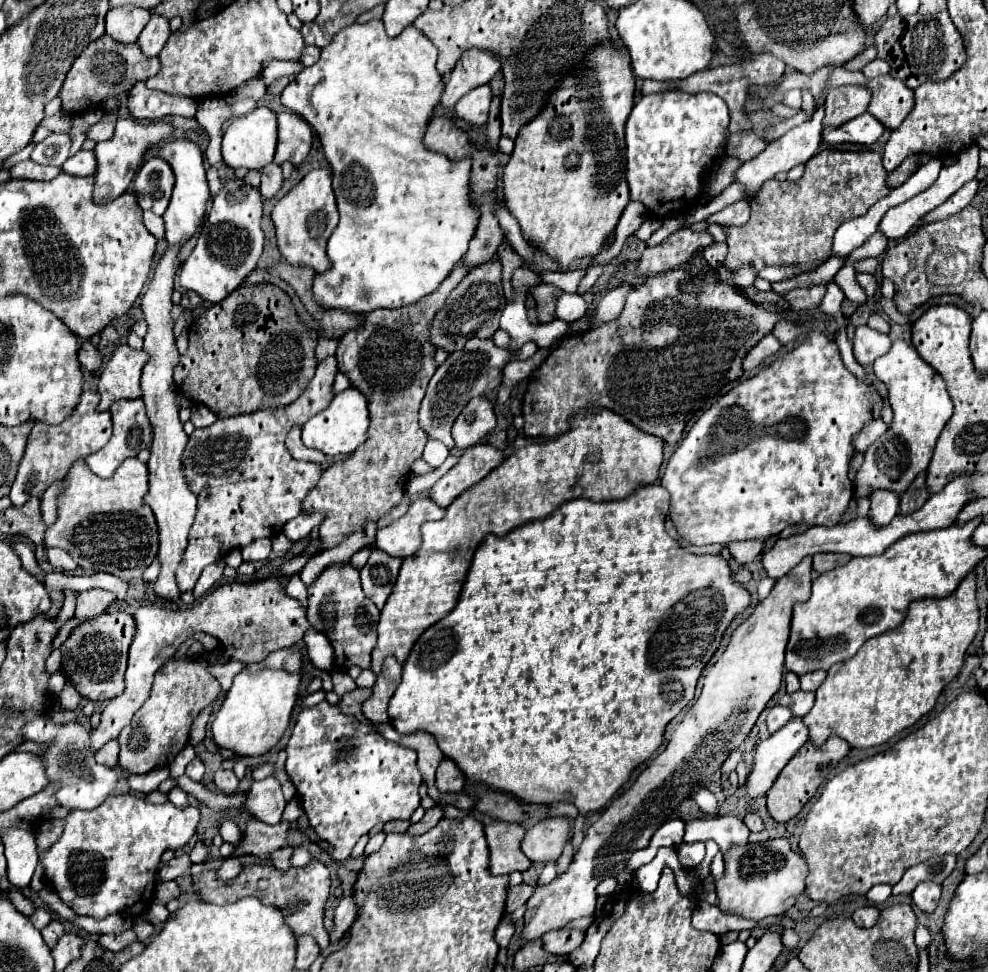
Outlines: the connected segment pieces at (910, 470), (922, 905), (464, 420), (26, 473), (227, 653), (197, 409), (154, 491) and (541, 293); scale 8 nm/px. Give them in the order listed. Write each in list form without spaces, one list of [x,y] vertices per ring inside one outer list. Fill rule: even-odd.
[[[896,340],[890,352],[874,362],[874,374],[888,388],[888,400],[894,418],[884,436],[864,452],[864,462],[852,482],[856,486],[854,498],[870,498],[874,490],[892,490],[896,494],[904,494],[910,482],[920,472],[926,472],[936,440],[950,420],[954,408],[944,380],[932,366],[920,360],[916,350],[904,340]]]
[[[922,882],[914,888],[912,892],[912,900],[914,904],[922,910],[922,912],[934,912],[938,898],[940,898],[940,884],[936,882]]]
[[[472,398],[460,412],[456,424],[452,426],[456,448],[470,448],[478,444],[490,430],[494,430],[494,426],[496,426],[496,416],[490,400]]]
[[[84,390],[80,404],[76,406],[74,414],[68,420],[64,420],[58,426],[50,426],[44,422],[34,424],[34,428],[28,436],[24,458],[20,462],[16,480],[10,490],[10,500],[14,506],[24,506],[28,502],[28,498],[32,498],[32,496],[40,498],[50,484],[54,484],[56,480],[62,480],[64,474],[68,474],[72,462],[86,458],[88,454],[94,454],[110,440],[110,436],[112,436],[110,412],[96,412],[98,402],[100,402],[98,392]]]
[[[270,576],[266,580],[240,582],[230,580],[218,584],[210,594],[200,598],[191,607],[170,610],[158,606],[140,606],[134,610],[136,636],[130,646],[128,670],[126,670],[126,690],[124,694],[110,700],[102,712],[98,728],[90,732],[90,752],[96,754],[106,742],[118,738],[120,730],[128,726],[136,710],[146,702],[152,686],[152,678],[158,668],[168,662],[176,650],[192,634],[210,634],[220,642],[224,660],[238,660],[242,664],[262,662],[268,654],[288,648],[292,644],[302,644],[304,632],[310,628],[306,612],[300,602],[290,598],[284,590],[284,576]]]
[[[194,406],[194,408],[192,408],[192,418],[190,418],[190,422],[192,422],[196,428],[210,426],[210,424],[214,424],[216,420],[218,420],[218,416],[216,416],[210,408],[206,408],[206,406]]]
[[[170,246],[170,250],[164,252],[160,258],[158,266],[154,268],[154,278],[150,282],[150,288],[146,296],[142,298],[142,310],[144,318],[148,322],[148,334],[144,338],[144,350],[148,350],[150,360],[142,370],[142,398],[146,404],[146,414],[150,418],[152,430],[154,430],[154,440],[152,440],[152,456],[148,460],[148,470],[150,470],[150,490],[144,496],[144,502],[154,510],[158,528],[160,528],[160,552],[158,560],[162,562],[162,572],[160,578],[154,582],[154,590],[162,598],[176,600],[178,598],[178,586],[174,580],[174,570],[178,568],[188,532],[194,522],[196,514],[196,496],[190,492],[188,482],[184,478],[184,468],[182,468],[182,454],[188,444],[188,436],[182,430],[182,422],[178,418],[178,404],[176,404],[176,384],[172,378],[172,370],[180,358],[176,344],[174,344],[174,332],[170,324],[170,310],[172,310],[172,290],[174,290],[174,276],[178,272],[176,258],[178,258],[180,246]]]
[[[538,284],[536,288],[530,290],[536,298],[536,314],[538,314],[538,322],[546,324],[556,320],[554,316],[554,308],[556,308],[556,300],[564,294],[560,288],[552,286],[552,284]]]

